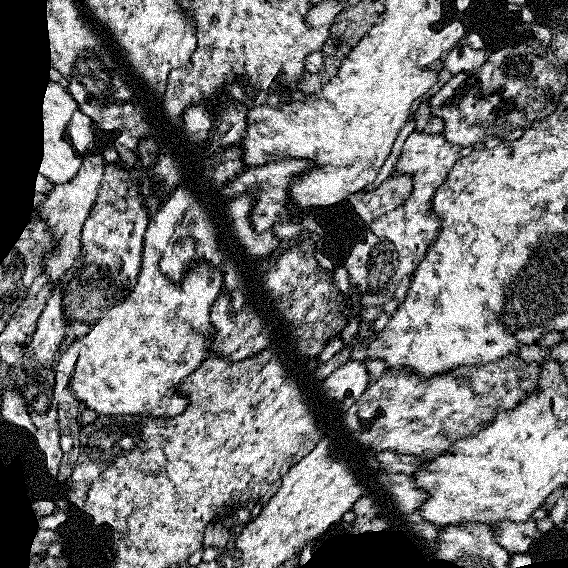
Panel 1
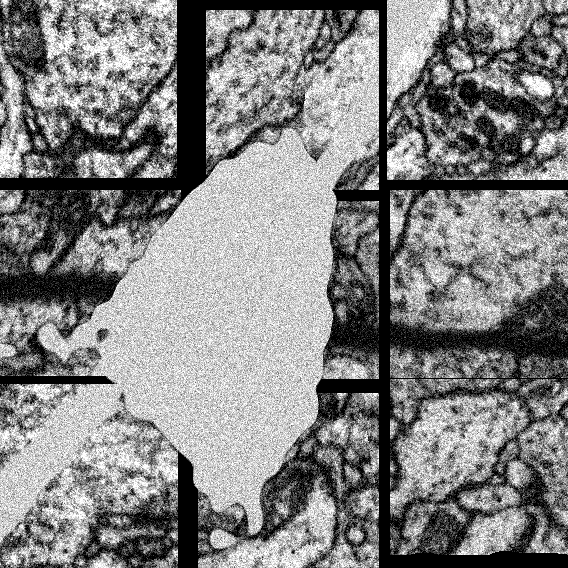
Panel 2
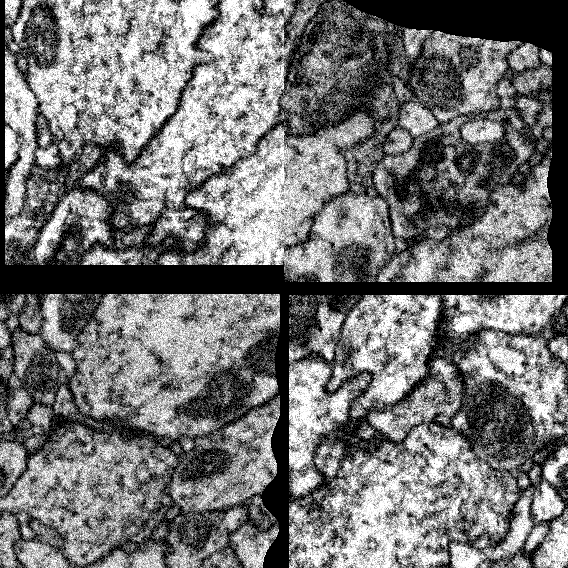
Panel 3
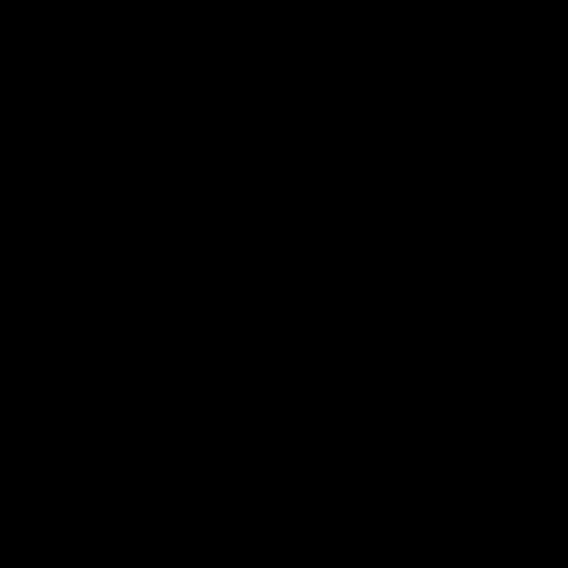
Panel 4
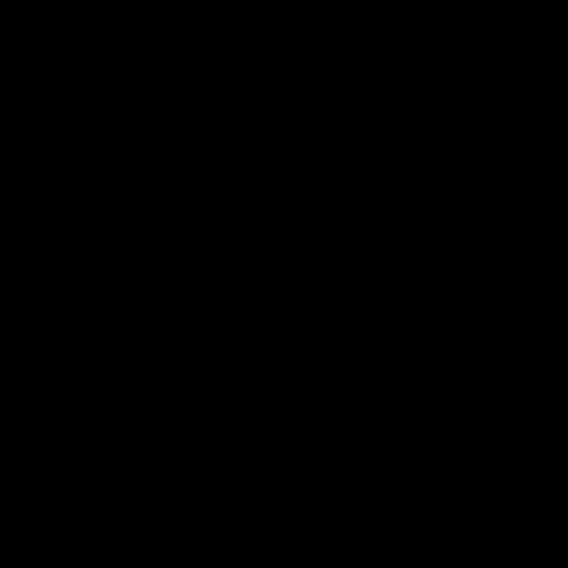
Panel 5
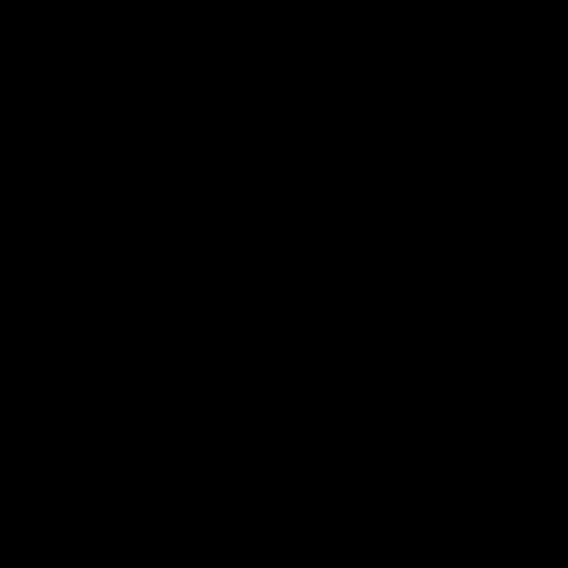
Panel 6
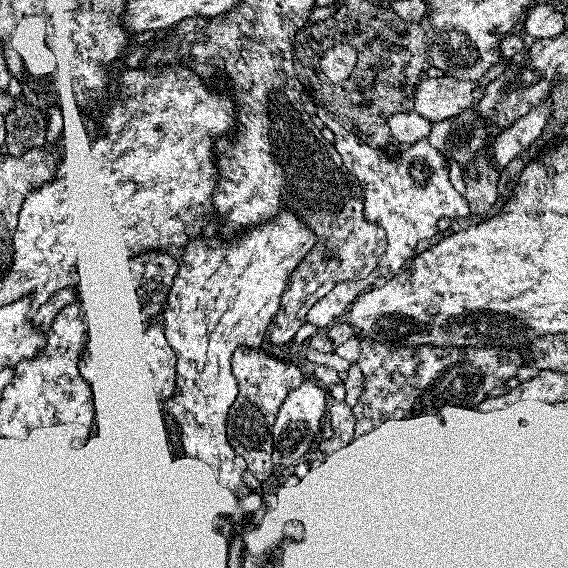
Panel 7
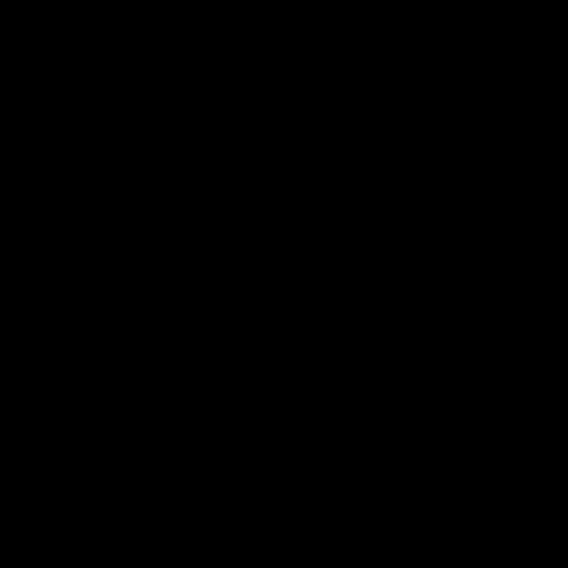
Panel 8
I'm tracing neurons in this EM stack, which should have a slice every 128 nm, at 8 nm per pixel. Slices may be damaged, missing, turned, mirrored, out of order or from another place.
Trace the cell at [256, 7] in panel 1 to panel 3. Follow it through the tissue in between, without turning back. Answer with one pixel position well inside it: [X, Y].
[231, 102]

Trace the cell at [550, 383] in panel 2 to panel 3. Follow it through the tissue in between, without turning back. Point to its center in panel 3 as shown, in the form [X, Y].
[193, 538]

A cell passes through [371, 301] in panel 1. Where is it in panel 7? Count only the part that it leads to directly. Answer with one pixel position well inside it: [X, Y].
[405, 197]

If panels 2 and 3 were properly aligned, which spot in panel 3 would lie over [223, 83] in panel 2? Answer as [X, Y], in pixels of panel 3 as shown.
[200, 92]

